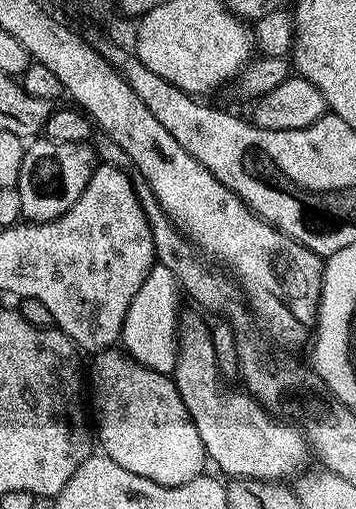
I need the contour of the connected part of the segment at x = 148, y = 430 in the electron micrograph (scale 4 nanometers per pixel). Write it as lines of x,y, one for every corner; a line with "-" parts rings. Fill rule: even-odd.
111,348
95,354
93,361
96,362
92,365
92,373
90,369
90,401
91,404
92,401
96,404
94,425
98,430
99,448
105,457
114,459
114,463
126,467
126,471
134,471
134,475
142,475
142,479
154,479
154,483
163,485
190,483
190,479
205,472
206,454
202,435
198,435
198,427
194,427
178,395
175,380
167,373
159,373
147,369
145,365
139,365
127,352
116,352
115,348

